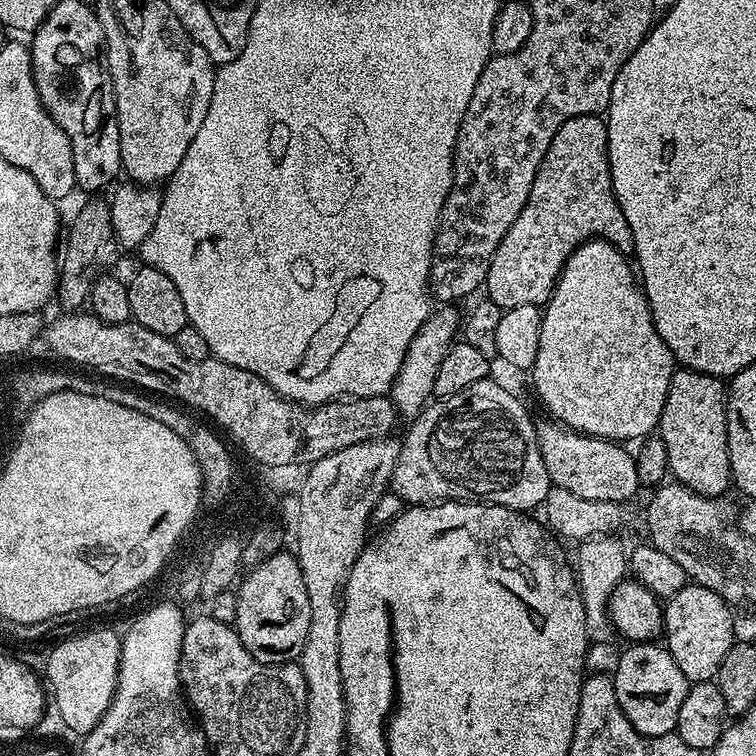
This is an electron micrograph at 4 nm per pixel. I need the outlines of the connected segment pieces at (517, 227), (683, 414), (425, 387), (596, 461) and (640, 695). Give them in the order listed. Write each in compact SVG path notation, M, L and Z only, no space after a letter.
M599 115L570 118L560 127L558 134L554 134L554 138L550 142L550 150L546 150L546 158L542 158L542 166L534 178L534 186L530 186L530 198L526 202L526 206L522 206L522 214L518 214L518 218L514 218L514 226L510 226L510 230L506 230L506 238L502 238L498 250L494 250L494 258L490 262L490 270L486 281L486 289L488 288L488 292L486 292L487 299L496 303L501 310L513 308L514 306L526 306L527 304L537 306L547 304L548 299L552 297L552 291L556 289L556 283L560 281L564 263L568 261L570 254L578 245L585 244L588 240L605 240L625 254L633 251L632 231L618 206L616 195L612 189L612 175L608 165L608 125Z
M677 367L672 374L670 390L666 394L666 406L662 410L658 437L664 443L664 452L668 455L668 468L672 471L671 479L678 484L684 484L692 492L703 496L725 495L724 491L732 484L732 463L728 453L728 423L726 410L728 397L726 384L719 376L702 374L689 368Z
M437 307L422 326L422 330L418 330L414 342L410 342L410 350L406 350L402 370L398 370L390 393L390 399L401 417L415 418L419 416L429 401L433 399L434 378L438 375L438 366L442 366L442 358L446 358L446 354L452 349L458 336L458 329L462 324L461 313L456 313L452 308L455 307Z
M544 418L536 424L538 450L542 450L542 462L546 462L546 474L555 487L570 490L578 498L590 498L590 502L614 502L623 505L640 488L640 472L636 460L627 452L623 443L603 440L601 436L587 436L574 432L559 422Z
M632 642L620 656L616 664L616 672L611 673L612 685L618 698L618 706L622 706L622 714L630 718L630 726L643 736L670 736L675 733L678 722L678 710L682 710L682 701L686 698L690 682L682 670L678 670L678 662L669 654L667 647L660 642Z

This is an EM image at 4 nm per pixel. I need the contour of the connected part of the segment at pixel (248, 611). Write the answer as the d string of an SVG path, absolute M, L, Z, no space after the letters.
M279 550L256 567L249 567L248 577L239 581L236 594L236 633L242 646L264 664L286 664L299 661L306 634L310 634L310 598L306 598L306 582L302 582L300 563L291 551Z

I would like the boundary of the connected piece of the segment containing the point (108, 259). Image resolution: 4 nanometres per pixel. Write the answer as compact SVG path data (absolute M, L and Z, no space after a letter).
M85 200L88 201L77 210L72 225L69 228L67 225L66 239L62 244L62 263L58 268L58 301L64 310L83 309L89 303L96 277L105 275L111 269L108 267L115 262L116 255L122 252L114 234L114 222L110 222L108 200Z

